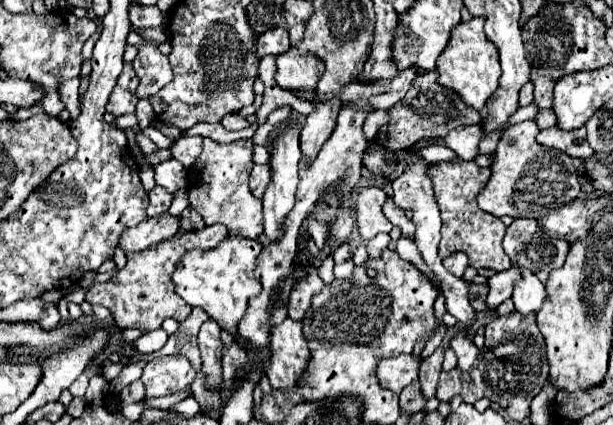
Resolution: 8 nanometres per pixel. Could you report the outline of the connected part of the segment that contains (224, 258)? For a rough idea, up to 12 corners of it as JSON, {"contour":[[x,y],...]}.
{"contour":[[225,237],[187,251],[173,271],[179,297],[233,337],[261,243]]}

